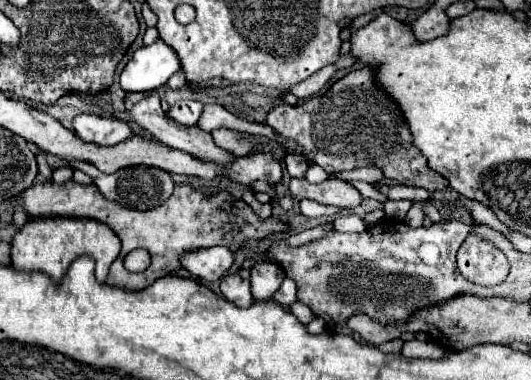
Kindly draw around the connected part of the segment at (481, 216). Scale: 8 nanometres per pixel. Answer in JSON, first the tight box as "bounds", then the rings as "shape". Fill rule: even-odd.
{"bounds":[461,201,509,233],"shape":[[[463,201],[461,203],[463,207],[465,207],[465,211],[473,217],[473,221],[475,223],[483,223],[483,225],[489,225],[491,229],[495,229],[495,231],[503,231],[503,233],[507,233],[509,231],[509,227],[505,225],[505,223],[501,223],[485,205],[481,205],[481,203],[475,203],[475,201]]]}

